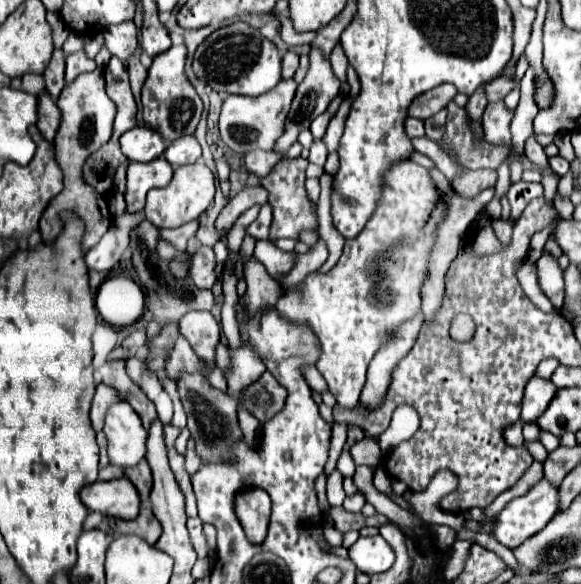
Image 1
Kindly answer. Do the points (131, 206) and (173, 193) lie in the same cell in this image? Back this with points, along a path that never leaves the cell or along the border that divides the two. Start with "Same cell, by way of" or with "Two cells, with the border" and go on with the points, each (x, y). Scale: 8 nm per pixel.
Two cells, with the border (142, 212), (145, 206), (147, 195), (149, 195), (149, 191), (167, 186), (172, 181), (173, 169)

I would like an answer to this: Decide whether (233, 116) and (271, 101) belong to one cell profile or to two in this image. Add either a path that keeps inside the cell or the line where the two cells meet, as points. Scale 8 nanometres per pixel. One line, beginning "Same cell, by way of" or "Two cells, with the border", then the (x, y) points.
Same cell, by way of (252, 110)

